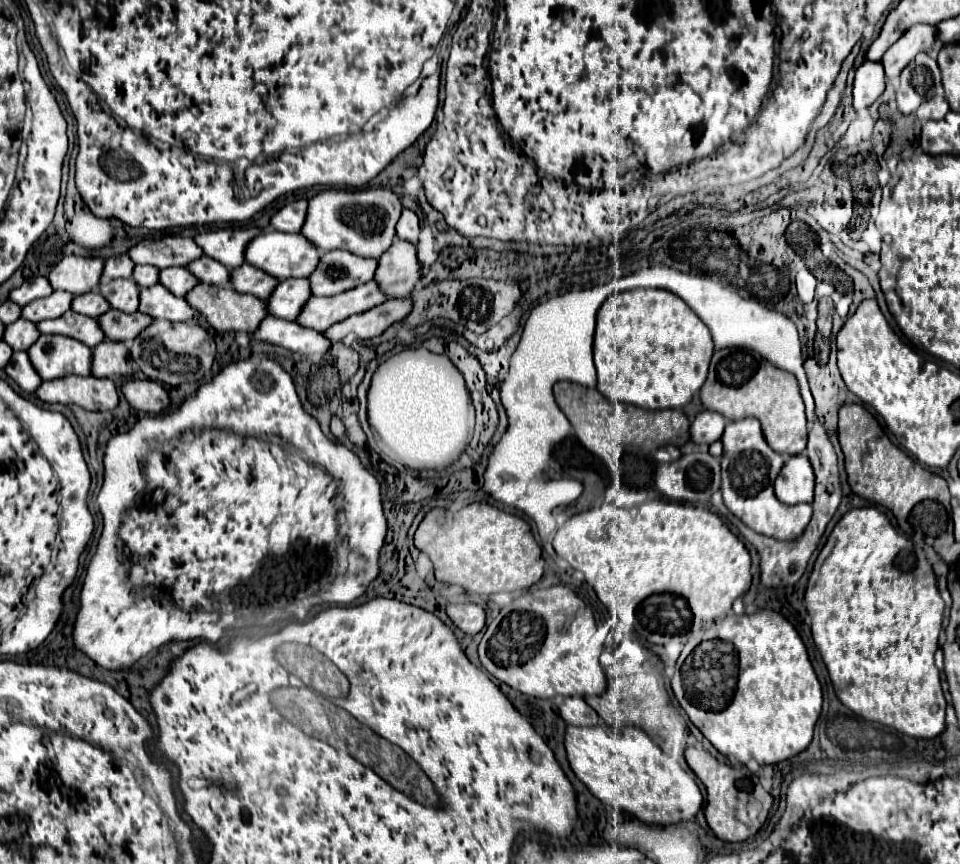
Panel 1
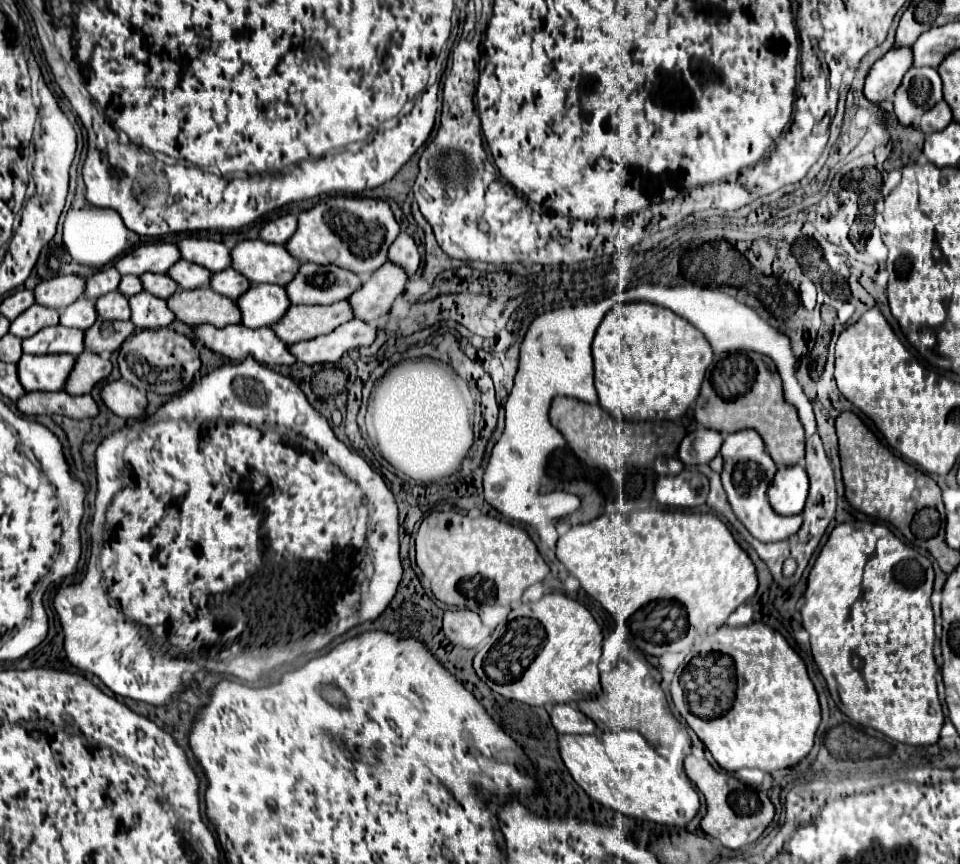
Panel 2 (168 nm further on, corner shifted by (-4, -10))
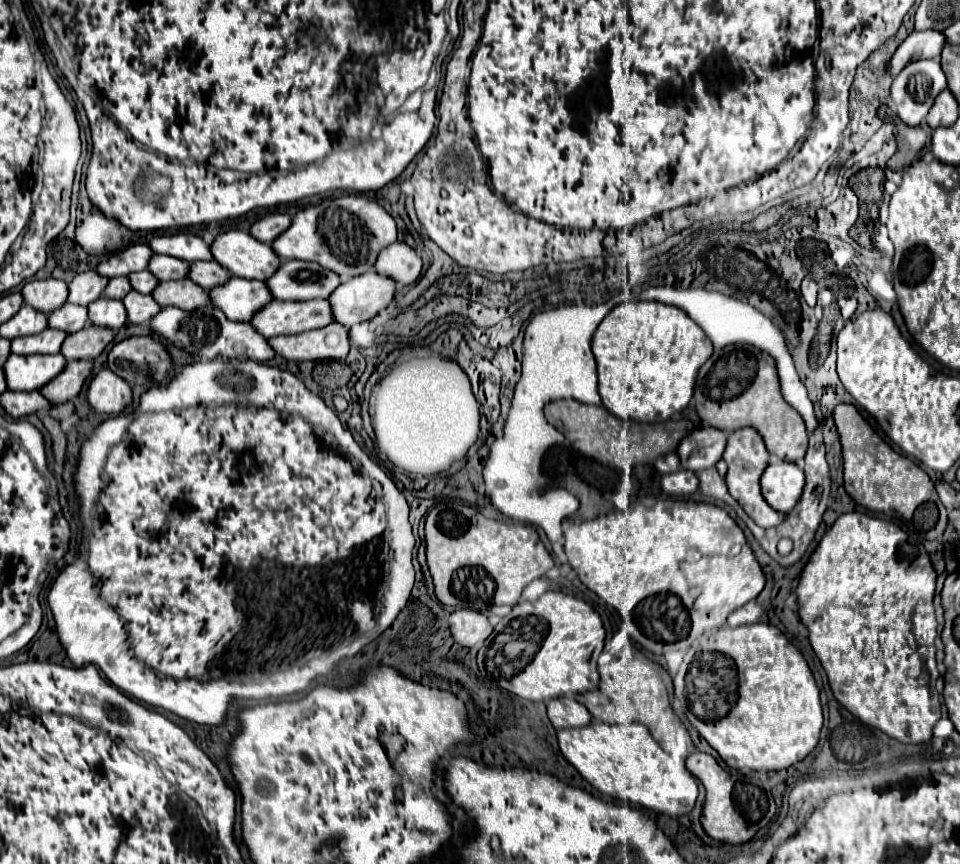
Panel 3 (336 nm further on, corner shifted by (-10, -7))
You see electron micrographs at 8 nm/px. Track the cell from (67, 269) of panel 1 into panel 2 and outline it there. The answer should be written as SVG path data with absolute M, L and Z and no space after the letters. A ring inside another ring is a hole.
M62 275L50 281L42 281L34 289L34 295L36 295L36 303L60 311L84 295L84 277L82 275Z

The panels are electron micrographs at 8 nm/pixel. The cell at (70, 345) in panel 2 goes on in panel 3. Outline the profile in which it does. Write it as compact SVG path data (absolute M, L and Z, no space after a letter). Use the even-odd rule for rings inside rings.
M46 328L40 334L14 338L10 342L10 352L14 354L56 354L66 338L66 332Z

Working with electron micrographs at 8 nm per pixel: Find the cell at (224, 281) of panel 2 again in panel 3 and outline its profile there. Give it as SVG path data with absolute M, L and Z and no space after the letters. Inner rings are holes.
M194 262L190 264L190 280L194 280L204 290L210 290L218 284L224 284L230 278L228 270L224 270L218 262Z

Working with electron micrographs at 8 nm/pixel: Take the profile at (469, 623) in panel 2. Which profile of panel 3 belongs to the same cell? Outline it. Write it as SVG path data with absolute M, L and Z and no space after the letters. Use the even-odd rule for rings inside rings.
M454 610L448 616L448 624L454 642L464 648L484 642L492 634L492 624L482 612L476 610Z

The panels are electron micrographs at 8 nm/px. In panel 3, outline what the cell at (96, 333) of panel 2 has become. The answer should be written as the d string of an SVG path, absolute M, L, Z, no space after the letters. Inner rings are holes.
M86 326L62 342L60 354L66 360L94 360L114 338L116 332L98 326Z

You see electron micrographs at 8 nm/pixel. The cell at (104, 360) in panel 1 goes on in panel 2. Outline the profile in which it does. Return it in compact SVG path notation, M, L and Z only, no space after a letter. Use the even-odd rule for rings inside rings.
M82 353L76 359L72 375L68 377L66 391L70 395L84 395L94 389L100 381L104 381L112 373L112 363L96 353Z

